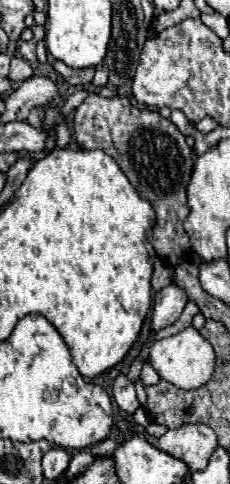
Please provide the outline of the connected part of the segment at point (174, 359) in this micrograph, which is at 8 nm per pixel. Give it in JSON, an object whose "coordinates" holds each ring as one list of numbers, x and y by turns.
{"coordinates":[[194,326,184,328,182,332,156,340,150,348,150,360,148,360,156,372,160,374,162,380,184,388,184,390,194,390,206,384,214,372,214,348,210,346,208,340,200,336,200,332]]}

